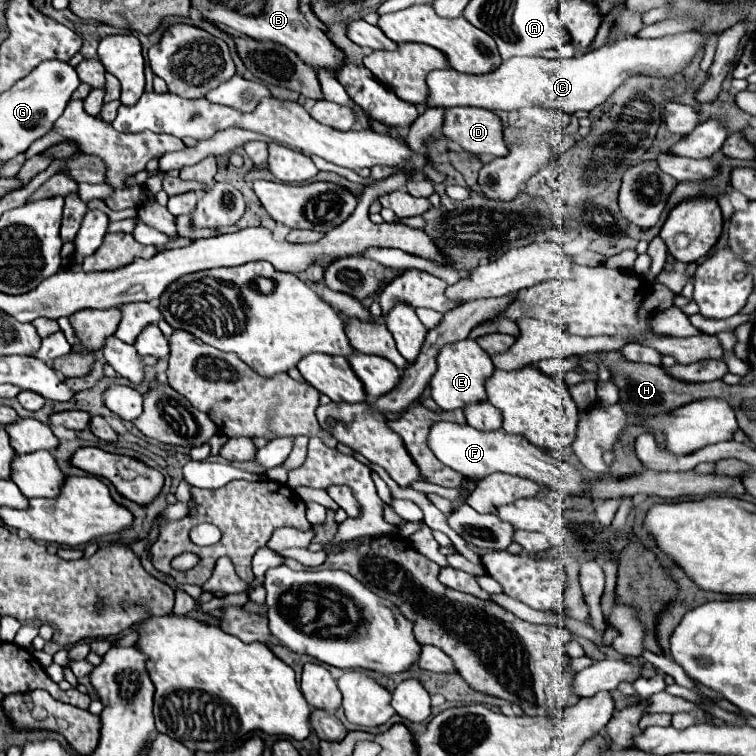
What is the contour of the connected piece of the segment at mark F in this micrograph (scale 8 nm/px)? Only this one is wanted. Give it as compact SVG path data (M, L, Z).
M437 421L429 427L429 437L427 437L429 449L433 455L451 467L453 471L461 473L465 479L471 481L481 481L491 473L505 471L521 477L529 477L549 489L559 491L561 495L577 495L583 489L585 477L577 471L577 467L559 461L539 447L531 445L523 435L507 435L501 429L495 431L479 431L467 423L451 423L451 421Z

